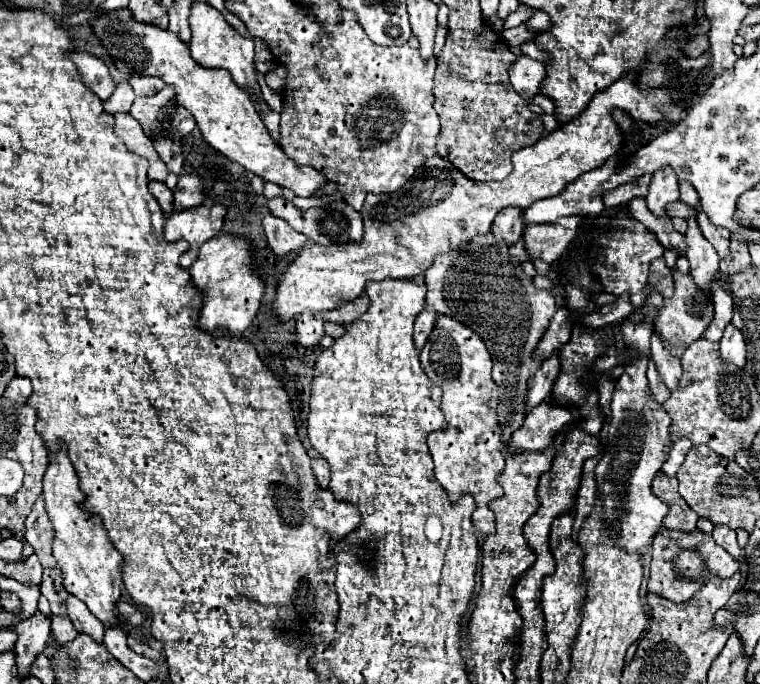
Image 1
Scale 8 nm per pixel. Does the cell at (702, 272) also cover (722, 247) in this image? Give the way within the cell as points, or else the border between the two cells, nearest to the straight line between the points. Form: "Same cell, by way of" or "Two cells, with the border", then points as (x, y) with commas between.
Two cells, with the border (696, 215), (701, 232), (722, 259)

